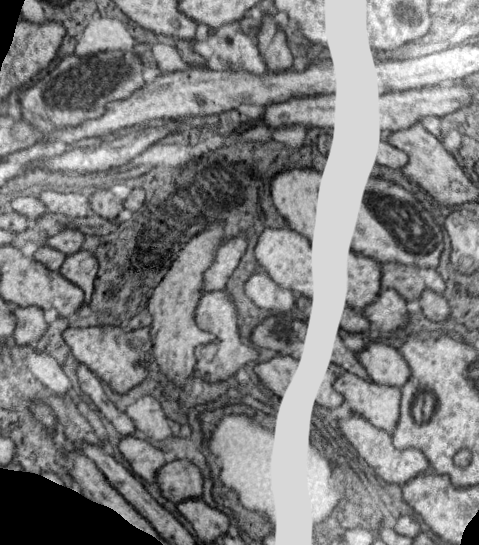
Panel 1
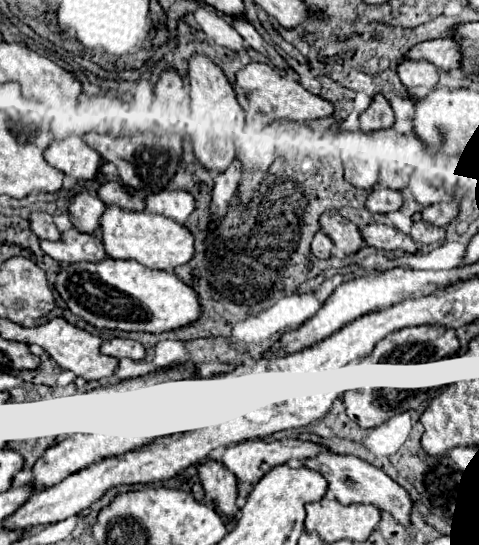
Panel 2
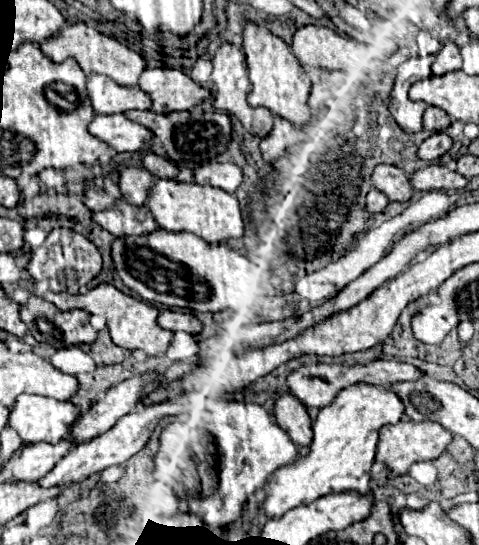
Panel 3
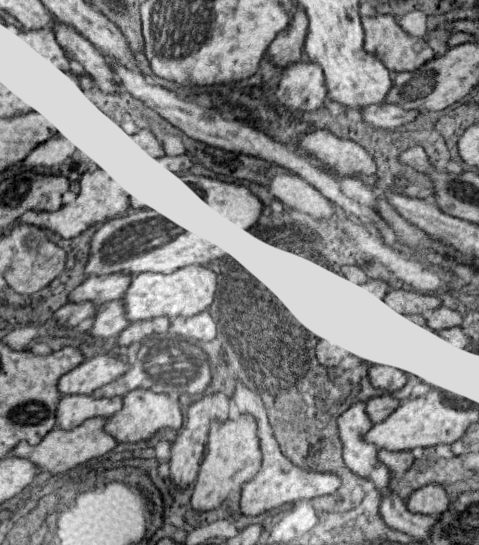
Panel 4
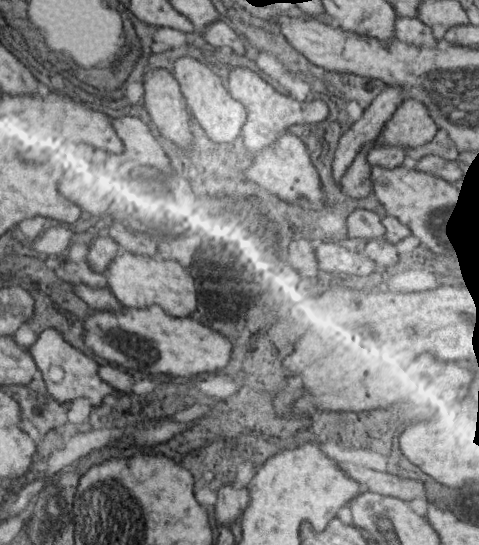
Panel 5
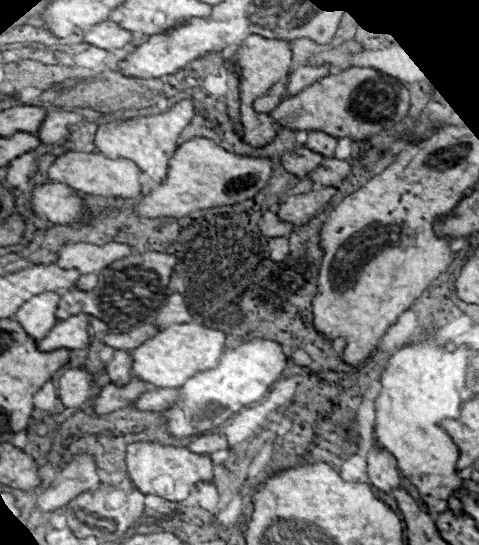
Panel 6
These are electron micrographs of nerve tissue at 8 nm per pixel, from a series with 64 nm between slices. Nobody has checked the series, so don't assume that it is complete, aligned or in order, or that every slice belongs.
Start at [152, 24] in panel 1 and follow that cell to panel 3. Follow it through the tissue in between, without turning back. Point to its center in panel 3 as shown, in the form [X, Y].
[459, 413]

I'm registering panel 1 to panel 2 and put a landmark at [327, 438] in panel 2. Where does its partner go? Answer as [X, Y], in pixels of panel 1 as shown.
[160, 48]

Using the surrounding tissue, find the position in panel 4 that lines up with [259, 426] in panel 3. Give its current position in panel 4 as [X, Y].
[248, 49]

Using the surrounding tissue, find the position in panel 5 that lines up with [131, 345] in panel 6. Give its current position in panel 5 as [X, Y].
[130, 248]

